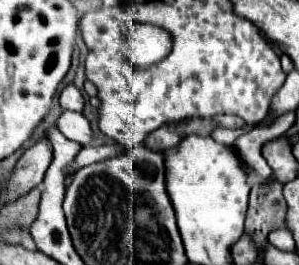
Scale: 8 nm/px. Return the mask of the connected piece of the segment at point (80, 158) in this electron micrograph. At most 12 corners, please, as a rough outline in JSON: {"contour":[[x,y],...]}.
{"contour":[[120,144],[82,148],[68,172],[124,152]]}

